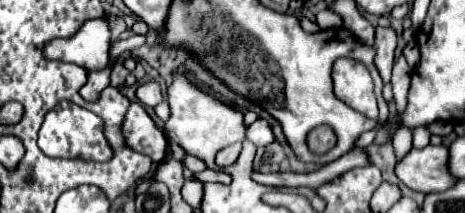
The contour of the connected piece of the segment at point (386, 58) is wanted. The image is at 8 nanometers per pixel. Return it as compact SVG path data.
M376 27L374 49L376 49L376 67L384 83L388 83L394 63L394 51L396 51L396 31L392 27Z

